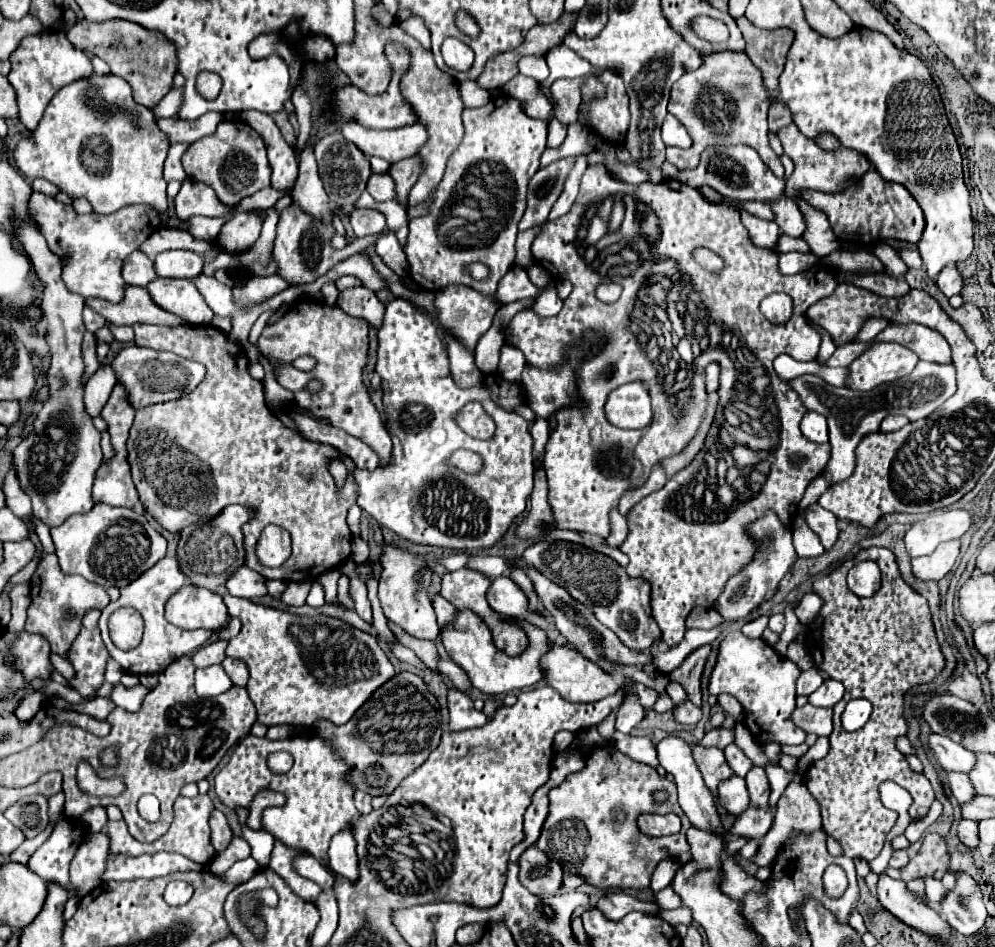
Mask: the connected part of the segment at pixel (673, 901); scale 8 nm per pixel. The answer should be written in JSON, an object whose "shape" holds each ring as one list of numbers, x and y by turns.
{"shape":[[663,888,659,892,653,892,653,902,657,904,659,910,673,910,673,908,681,906,681,898,671,888]]}

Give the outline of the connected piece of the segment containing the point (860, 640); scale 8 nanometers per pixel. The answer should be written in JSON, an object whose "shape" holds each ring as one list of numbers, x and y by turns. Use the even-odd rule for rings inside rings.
{"shape":[[887,548,861,550,829,576,817,578,815,592,823,596,825,604,817,620,807,626,805,646,809,648,815,666,845,686,845,696,833,708,829,754,809,766,805,782,821,806,823,830,841,842,845,856,853,860,873,860,879,856,889,830,897,822,897,812,885,808,879,800,881,782,893,780,913,796,909,816,925,816,935,800,929,780,909,768,909,762,895,748,895,742,909,732,909,724,903,716,905,692,913,686,933,682,945,668,945,656,935,636,927,600,905,584,895,556],[863,560,877,562,883,574,881,588,871,598,855,596,845,582,847,572],[853,698,869,700,873,704,873,714,861,730,845,732,841,714]]}

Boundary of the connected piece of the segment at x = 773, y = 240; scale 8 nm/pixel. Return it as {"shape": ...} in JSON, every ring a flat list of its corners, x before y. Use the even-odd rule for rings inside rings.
{"shape":[[741,212,741,220,749,232,749,238,753,240,753,244,757,244,757,248,769,248,773,252,779,252,777,240,781,236,781,230,775,222,761,220,749,212]]}

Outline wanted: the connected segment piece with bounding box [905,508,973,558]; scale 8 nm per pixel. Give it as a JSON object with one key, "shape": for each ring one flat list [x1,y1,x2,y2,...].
{"shape":[[949,508,949,510,943,510,939,514,929,514,925,520,919,520,915,522,909,532,905,534,905,546,907,546,907,552,911,558,917,558,917,556,925,556,929,552,933,552,941,542,947,542,947,540,955,540,955,538,961,538,973,524,973,516,969,510,963,510,963,508]]}

